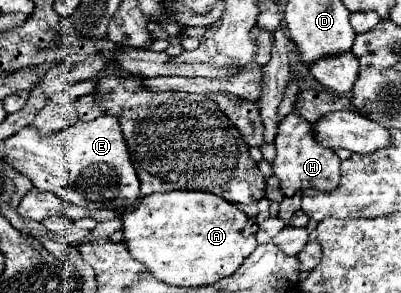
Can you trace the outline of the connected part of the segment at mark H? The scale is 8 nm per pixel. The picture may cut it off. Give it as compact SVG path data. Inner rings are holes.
M287 114L279 122L279 130L277 130L277 138L275 138L277 156L273 162L273 172L281 182L281 190L285 197L293 196L295 192L299 192L303 188L335 190L339 186L341 160L331 148L325 148L323 144L319 144L317 136L313 136L313 134L315 134L313 126L297 114Z

